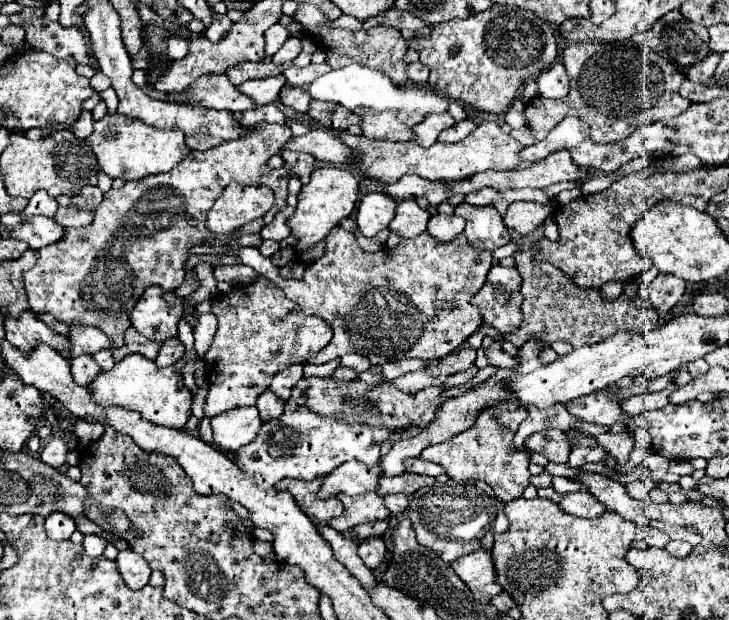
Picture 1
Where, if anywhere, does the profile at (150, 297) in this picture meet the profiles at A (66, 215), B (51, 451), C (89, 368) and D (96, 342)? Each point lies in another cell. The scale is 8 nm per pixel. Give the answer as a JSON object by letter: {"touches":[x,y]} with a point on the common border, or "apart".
{"A":"apart","B":"apart","C":"apart","D":"apart"}

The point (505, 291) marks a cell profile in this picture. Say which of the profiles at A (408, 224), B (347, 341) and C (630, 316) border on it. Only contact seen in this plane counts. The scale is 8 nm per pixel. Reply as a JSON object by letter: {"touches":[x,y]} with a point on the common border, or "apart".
{"A":"apart","B":{"touches":[475,294]},"C":{"touches":[521,303]}}

